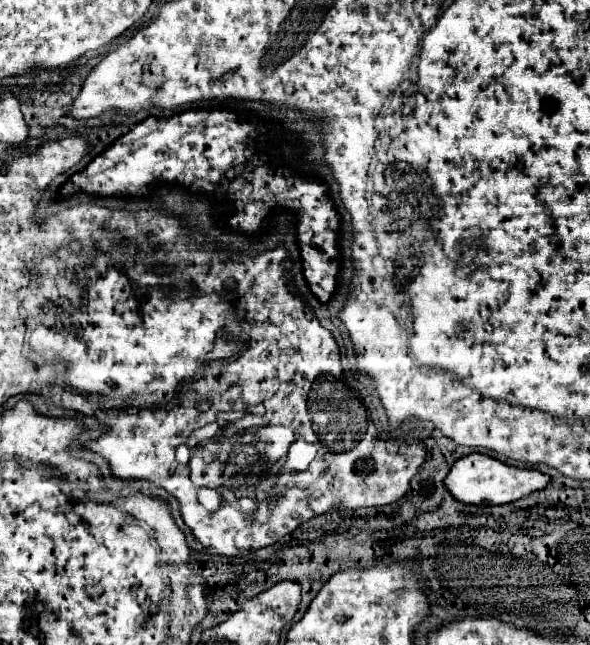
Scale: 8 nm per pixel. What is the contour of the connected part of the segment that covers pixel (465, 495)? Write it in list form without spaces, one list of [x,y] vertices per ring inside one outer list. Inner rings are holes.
[[[472,453],[462,459],[458,459],[452,467],[452,471],[446,475],[446,489],[450,495],[466,505],[500,505],[500,503],[512,503],[536,489],[544,489],[548,485],[550,477],[542,475],[536,469],[518,469],[512,465],[506,465],[494,457]]]

